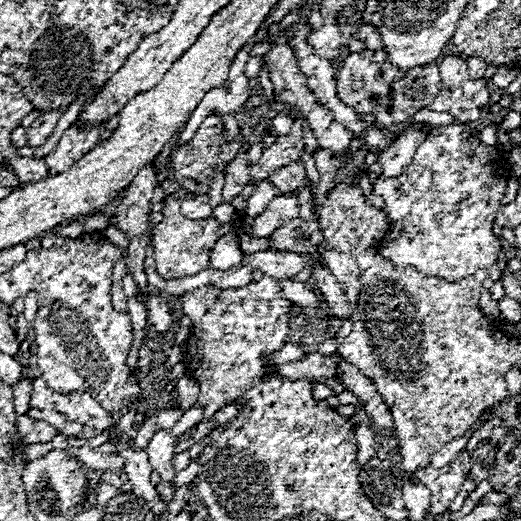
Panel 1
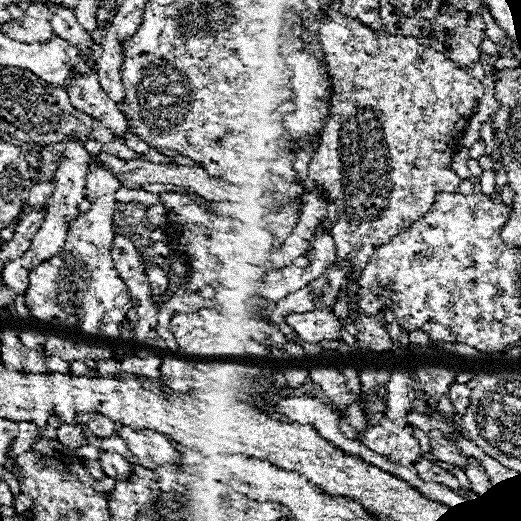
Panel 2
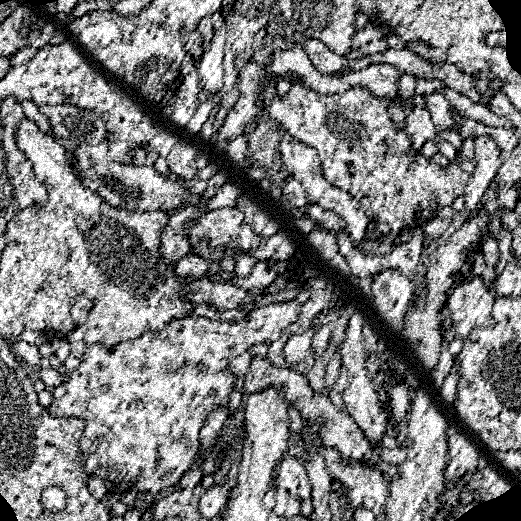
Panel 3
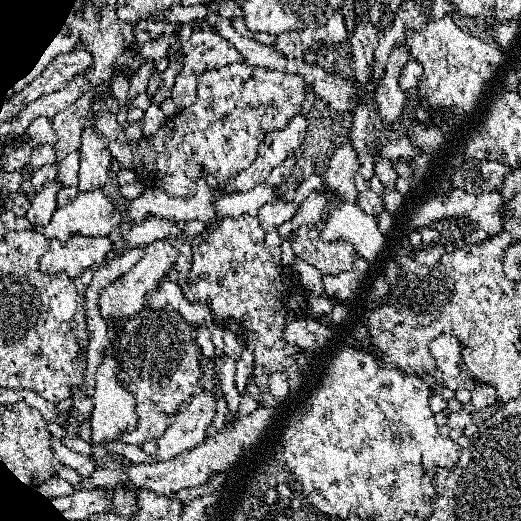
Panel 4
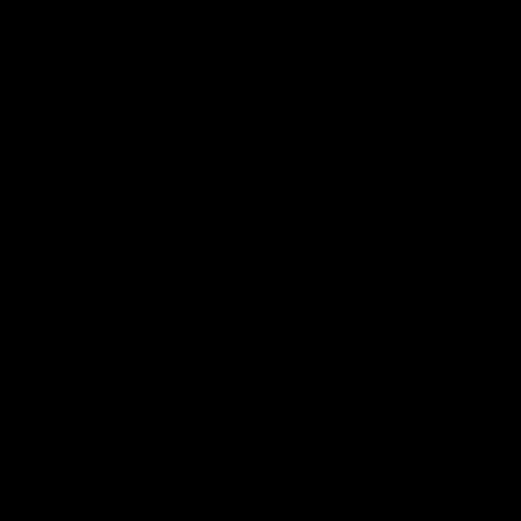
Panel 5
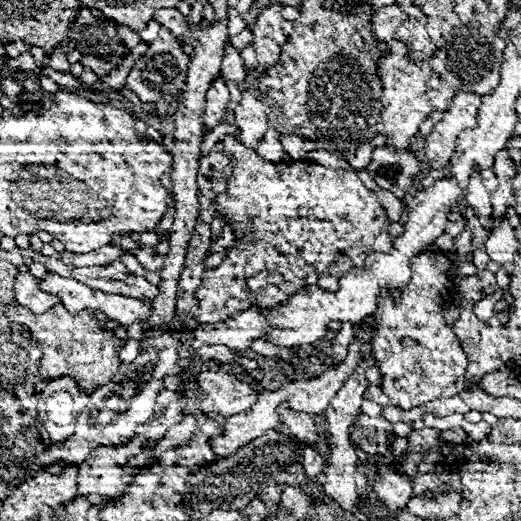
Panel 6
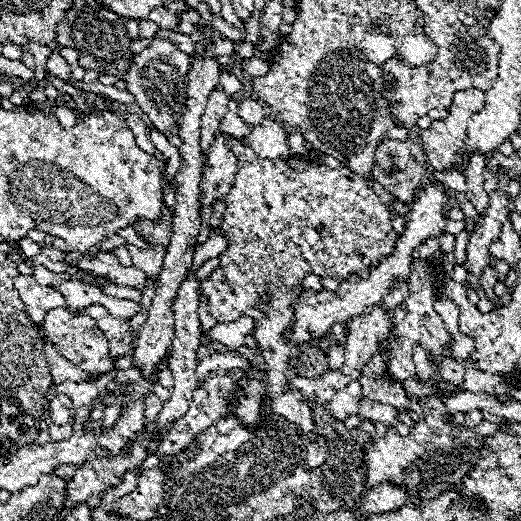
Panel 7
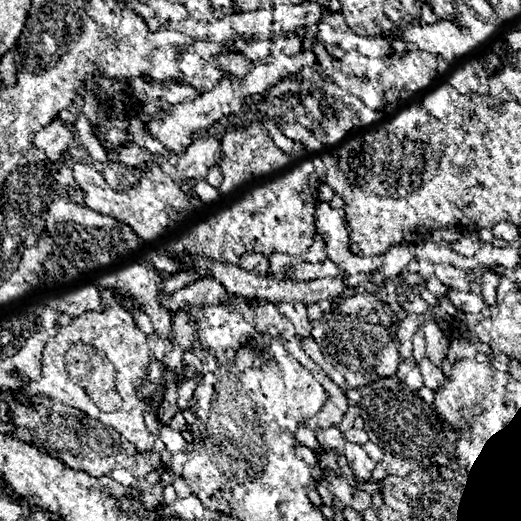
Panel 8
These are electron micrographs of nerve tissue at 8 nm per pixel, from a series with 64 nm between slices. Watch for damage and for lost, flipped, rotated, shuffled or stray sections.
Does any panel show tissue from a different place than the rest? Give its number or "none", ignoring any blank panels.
none

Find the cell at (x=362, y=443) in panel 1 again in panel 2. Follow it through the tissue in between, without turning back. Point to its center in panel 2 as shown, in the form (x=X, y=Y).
(x=312, y=85)

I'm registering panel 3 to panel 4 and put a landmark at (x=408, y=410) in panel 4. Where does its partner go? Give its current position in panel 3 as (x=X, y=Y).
(x=99, y=374)

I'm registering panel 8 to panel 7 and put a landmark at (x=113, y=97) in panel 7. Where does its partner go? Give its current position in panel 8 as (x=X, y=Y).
(x=341, y=395)

